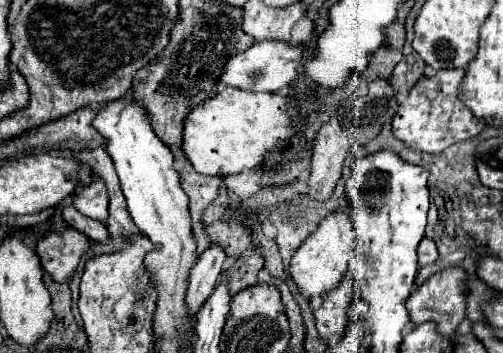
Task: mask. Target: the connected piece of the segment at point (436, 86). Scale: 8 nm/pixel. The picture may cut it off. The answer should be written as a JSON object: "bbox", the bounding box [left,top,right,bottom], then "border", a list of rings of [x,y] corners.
{"bbox":[393,67,485,153],"border":[[[453,67],[453,69],[439,69],[433,77],[423,75],[409,91],[407,99],[399,105],[397,115],[393,117],[395,137],[401,139],[407,147],[427,151],[427,153],[441,153],[449,145],[471,139],[477,133],[481,133],[485,121],[477,119],[469,111],[469,107],[459,99],[465,71],[467,69]]]}

